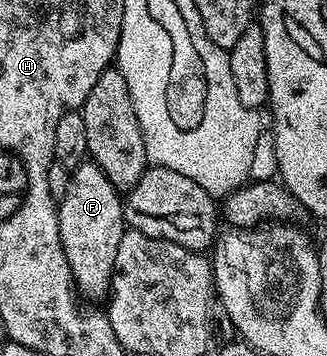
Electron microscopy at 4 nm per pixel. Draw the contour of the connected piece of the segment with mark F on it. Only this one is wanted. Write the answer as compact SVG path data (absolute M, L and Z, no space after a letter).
M84 162L71 169L69 187L58 201L59 233L65 258L69 258L71 273L80 297L99 302L111 291L111 275L117 262L117 246L125 231L124 197L119 189L105 178L101 166Z

